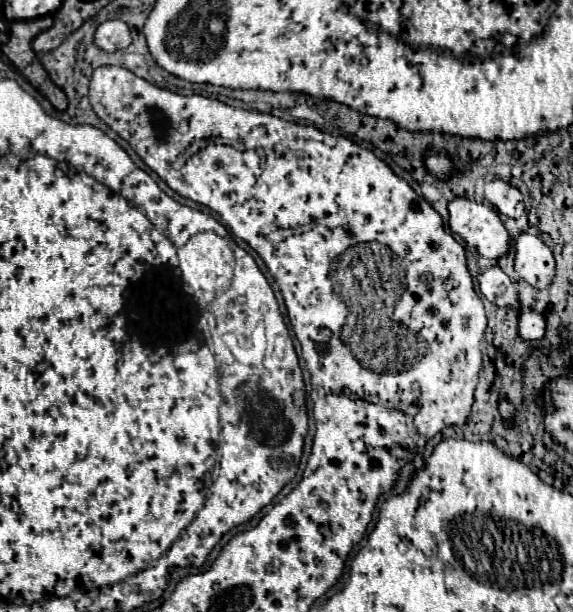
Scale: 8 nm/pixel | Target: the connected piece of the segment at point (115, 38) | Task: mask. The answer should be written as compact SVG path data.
M110 19L110 21L104 21L96 29L94 41L104 51L118 51L118 49L126 49L132 43L132 37L130 37L130 29L124 21Z

